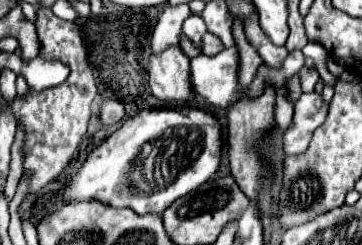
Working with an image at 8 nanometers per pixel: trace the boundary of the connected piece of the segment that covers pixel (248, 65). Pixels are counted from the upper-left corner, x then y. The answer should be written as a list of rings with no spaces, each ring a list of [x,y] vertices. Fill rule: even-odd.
[[[234,16],[234,24],[232,24],[232,34],[234,34],[234,40],[236,40],[236,48],[238,48],[238,54],[240,54],[240,66],[238,66],[238,80],[240,80],[240,86],[246,90],[252,80],[256,78],[258,74],[258,68],[264,64],[264,60],[258,56],[258,50],[254,50],[254,46],[248,42],[246,34],[244,34],[244,20],[238,16]]]

